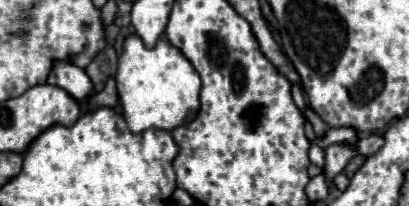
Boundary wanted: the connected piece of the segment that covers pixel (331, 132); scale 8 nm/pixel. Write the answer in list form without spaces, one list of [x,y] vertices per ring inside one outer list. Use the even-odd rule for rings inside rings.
[[[330,128],[324,137],[317,138],[317,144],[322,148],[326,148],[333,143],[346,143],[348,145],[355,145],[357,140],[357,133],[353,128]]]

